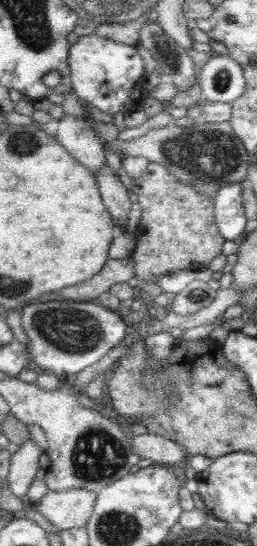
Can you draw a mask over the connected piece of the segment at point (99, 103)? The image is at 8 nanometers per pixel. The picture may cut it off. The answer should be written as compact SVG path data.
M97 33L78 37L76 43L71 45L68 57L73 92L104 113L116 115L120 111L126 111L134 89L144 87L147 76L145 63L138 49L132 45L112 41Z

